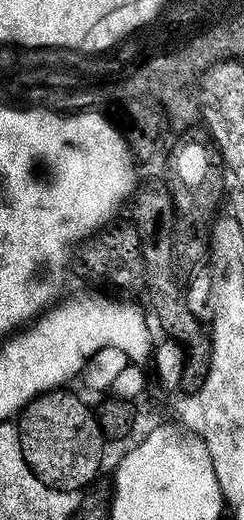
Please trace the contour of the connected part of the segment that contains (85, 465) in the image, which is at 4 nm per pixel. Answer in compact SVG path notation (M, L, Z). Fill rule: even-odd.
M66 388L49 390L30 400L27 407L18 415L18 429L22 456L26 464L54 492L76 492L88 486L96 478L100 470L100 461L104 458L104 445L106 439L100 431L100 422L97 420L93 407L89 407L83 400L68 392Z

